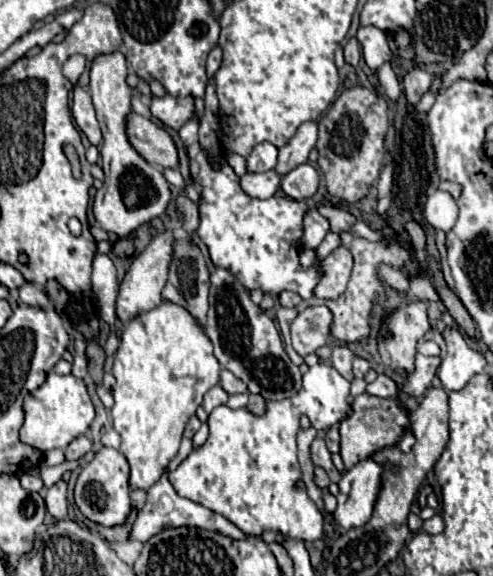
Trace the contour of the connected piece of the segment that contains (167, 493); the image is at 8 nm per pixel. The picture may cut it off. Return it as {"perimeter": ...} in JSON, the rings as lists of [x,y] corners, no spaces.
{"perimeter":[[[163,470],[161,478],[147,490],[147,500],[145,500],[145,506],[139,510],[139,518],[135,520],[133,524],[133,530],[131,530],[131,540],[139,540],[139,542],[147,542],[151,536],[167,530],[167,528],[179,528],[179,526],[195,526],[195,528],[205,528],[205,530],[213,530],[213,532],[221,532],[223,536],[227,538],[233,538],[233,540],[243,540],[245,534],[235,526],[231,524],[229,520],[225,520],[221,514],[197,504],[197,502],[191,502],[183,496],[179,496],[175,492],[175,488],[171,486],[169,478],[167,478],[167,470]]]}

